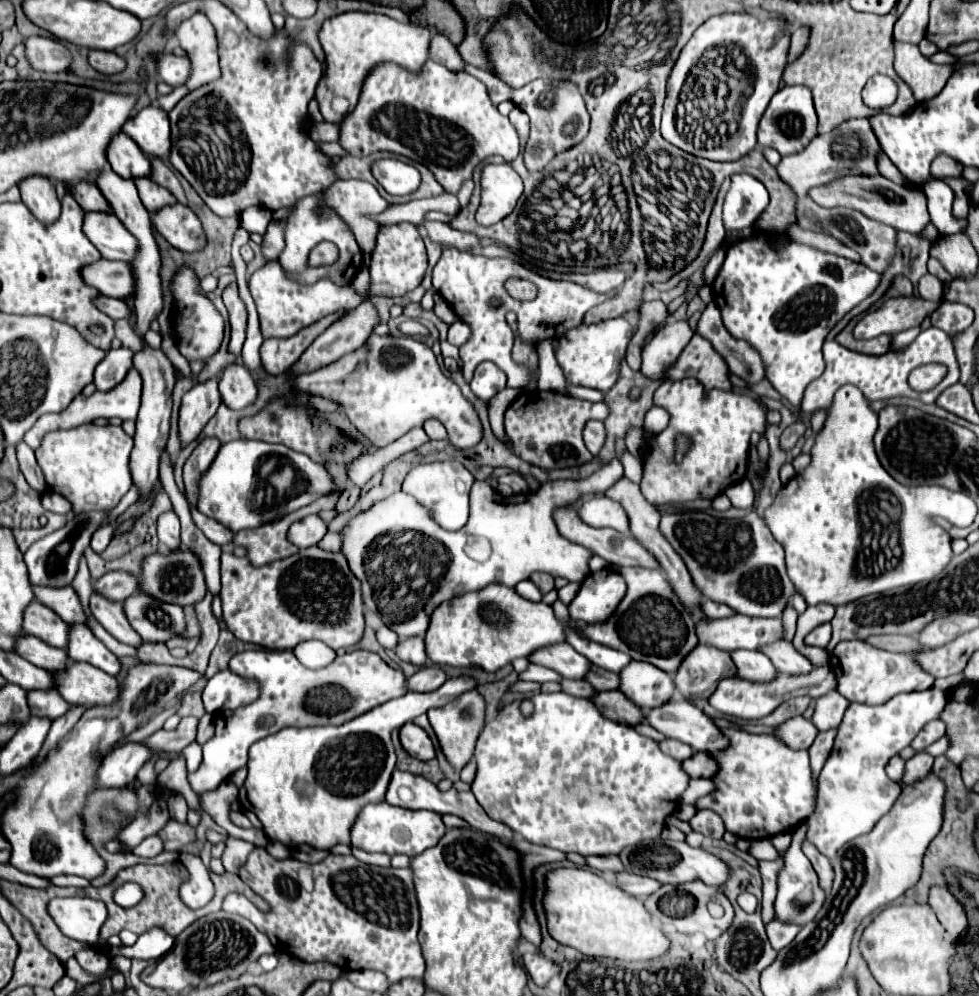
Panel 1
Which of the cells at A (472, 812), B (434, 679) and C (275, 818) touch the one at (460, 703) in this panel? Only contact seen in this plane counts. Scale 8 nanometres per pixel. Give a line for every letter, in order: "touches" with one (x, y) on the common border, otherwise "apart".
A: apart
B: apart
C: touches (451, 699)

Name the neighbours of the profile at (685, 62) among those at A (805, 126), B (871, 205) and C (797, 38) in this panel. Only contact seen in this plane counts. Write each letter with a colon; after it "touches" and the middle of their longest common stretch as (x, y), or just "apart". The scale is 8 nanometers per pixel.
A: touches (762, 116)
B: apart
C: touches (789, 47)

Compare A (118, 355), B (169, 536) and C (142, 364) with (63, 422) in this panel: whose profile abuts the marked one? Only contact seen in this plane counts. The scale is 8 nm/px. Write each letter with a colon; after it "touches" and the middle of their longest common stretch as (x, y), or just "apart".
A: touches (115, 385)
B: apart
C: touches (141, 390)

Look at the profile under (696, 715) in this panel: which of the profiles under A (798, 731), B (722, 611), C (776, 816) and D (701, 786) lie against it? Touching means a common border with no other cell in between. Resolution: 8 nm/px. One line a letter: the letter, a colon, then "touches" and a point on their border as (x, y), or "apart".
A: apart
B: apart
C: touches (730, 743)
D: apart

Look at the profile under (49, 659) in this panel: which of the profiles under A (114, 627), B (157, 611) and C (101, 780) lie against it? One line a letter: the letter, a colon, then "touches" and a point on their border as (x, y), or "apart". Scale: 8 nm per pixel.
A: apart
B: apart
C: apart

